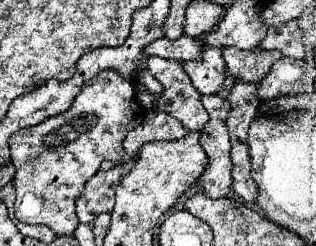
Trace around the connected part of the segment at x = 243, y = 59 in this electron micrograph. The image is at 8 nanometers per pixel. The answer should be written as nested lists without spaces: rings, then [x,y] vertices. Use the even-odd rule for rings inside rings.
[[[224,48],[222,56],[226,60],[226,68],[232,74],[232,78],[242,78],[248,82],[262,82],[262,78],[268,74],[270,66],[282,58],[278,50],[238,50],[238,48]]]

